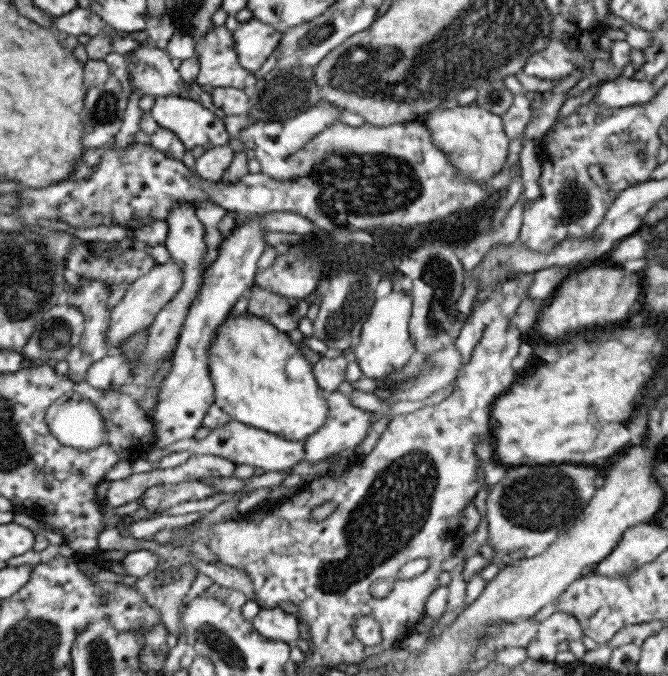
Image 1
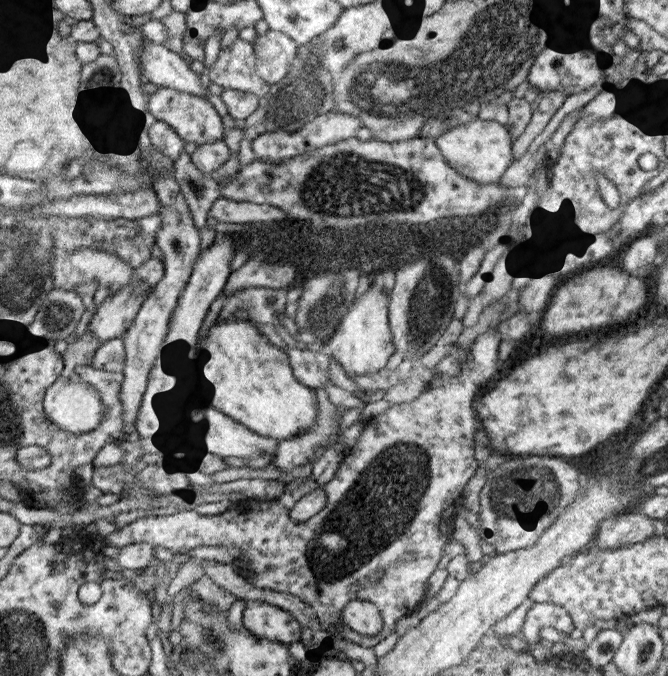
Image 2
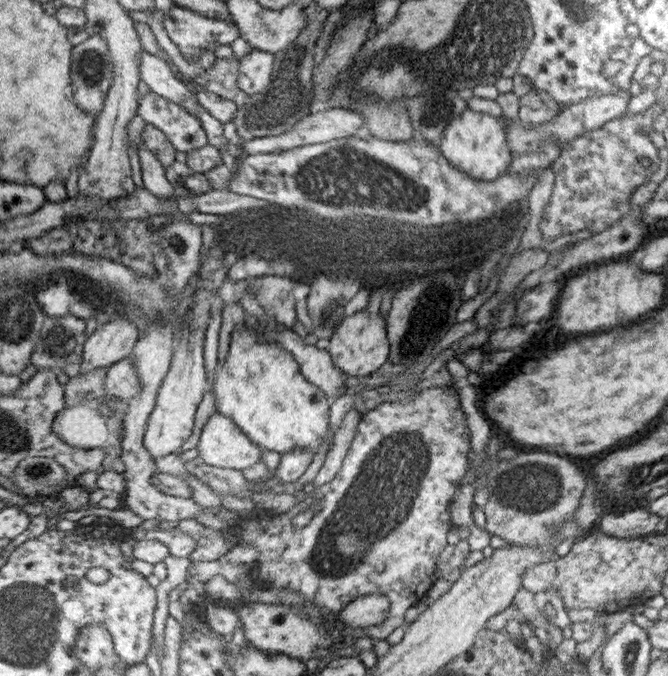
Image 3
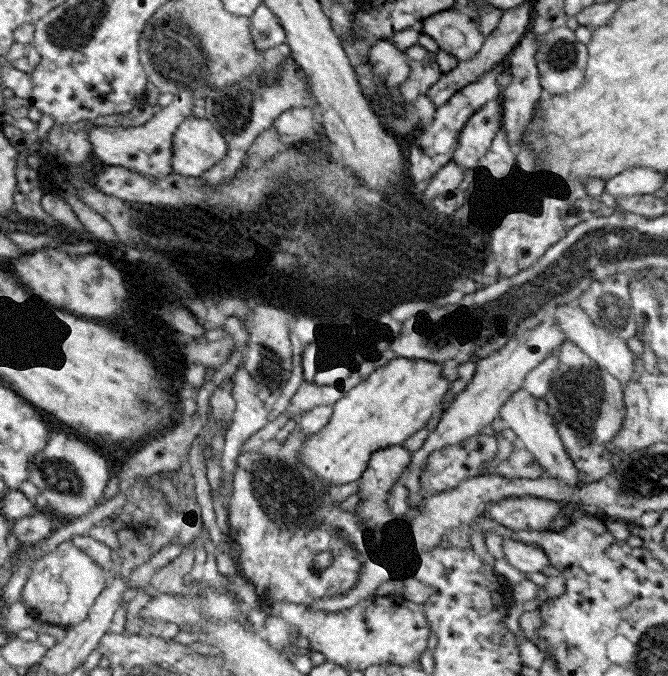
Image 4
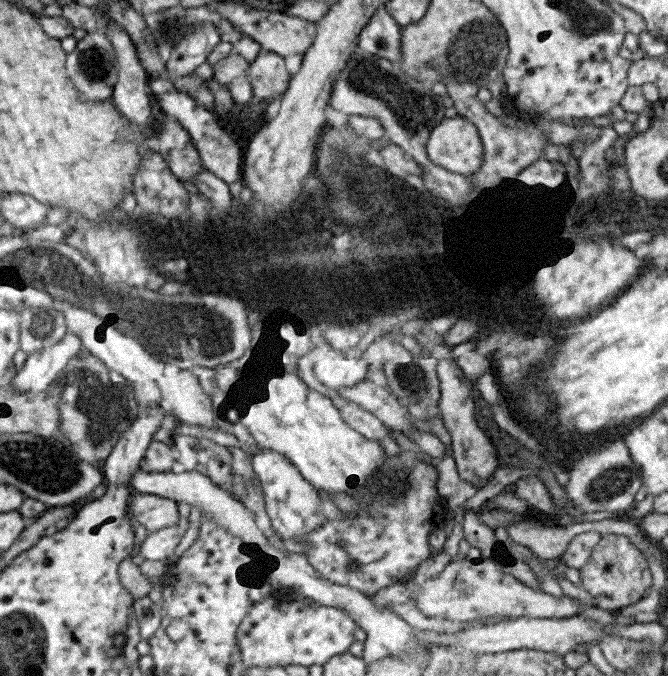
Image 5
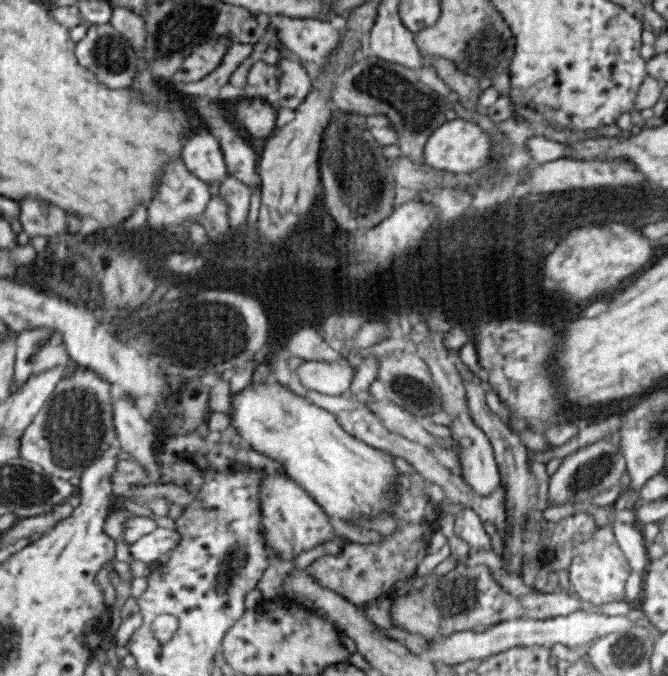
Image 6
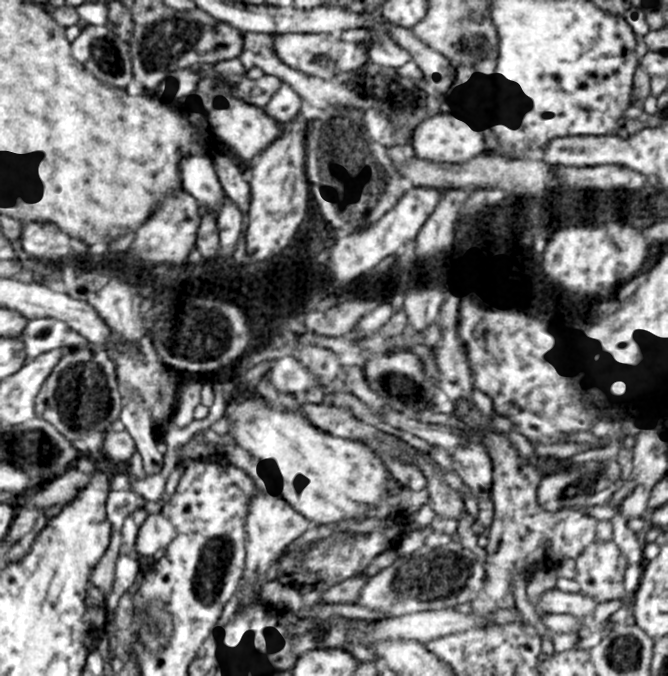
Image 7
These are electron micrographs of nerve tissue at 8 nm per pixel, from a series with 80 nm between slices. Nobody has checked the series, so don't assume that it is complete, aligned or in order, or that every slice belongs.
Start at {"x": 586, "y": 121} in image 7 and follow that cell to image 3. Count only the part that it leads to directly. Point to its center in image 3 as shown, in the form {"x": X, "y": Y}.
{"x": 576, "y": 24}

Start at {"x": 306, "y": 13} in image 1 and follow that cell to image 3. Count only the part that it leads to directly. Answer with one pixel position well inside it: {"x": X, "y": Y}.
{"x": 267, "y": 31}

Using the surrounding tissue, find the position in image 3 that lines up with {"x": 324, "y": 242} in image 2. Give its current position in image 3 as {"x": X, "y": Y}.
{"x": 330, "y": 238}

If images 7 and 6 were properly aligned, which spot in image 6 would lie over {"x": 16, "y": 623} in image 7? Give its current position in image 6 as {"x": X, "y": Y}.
{"x": 5, "y": 623}

